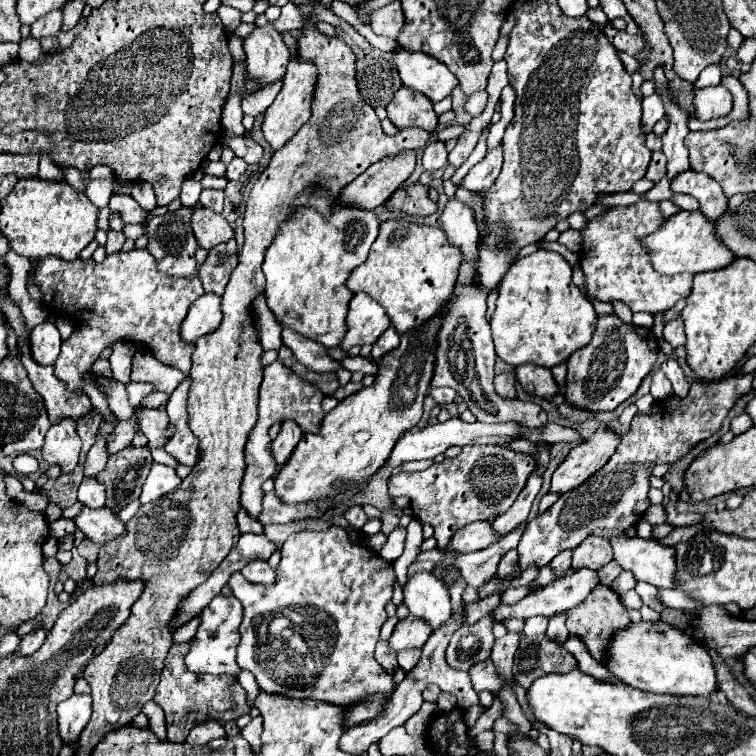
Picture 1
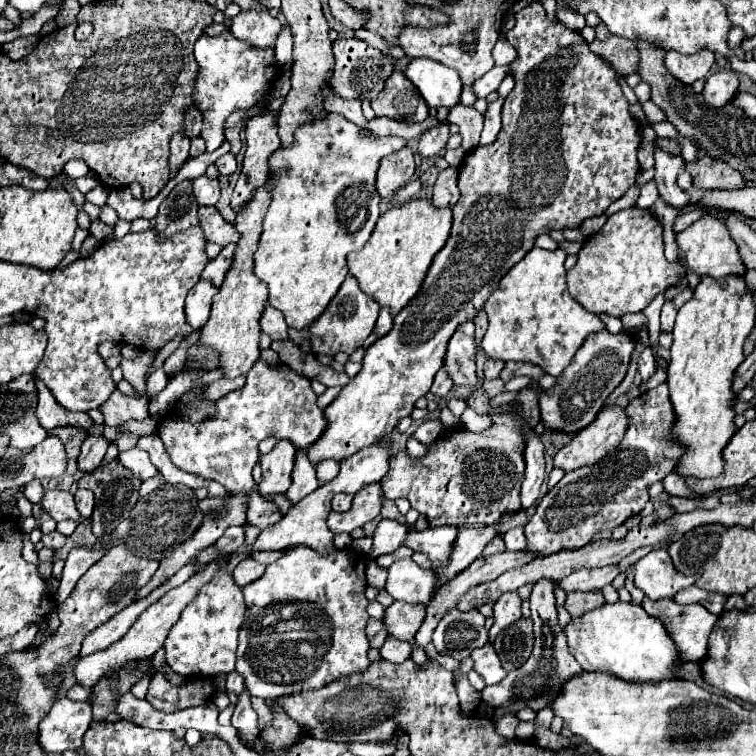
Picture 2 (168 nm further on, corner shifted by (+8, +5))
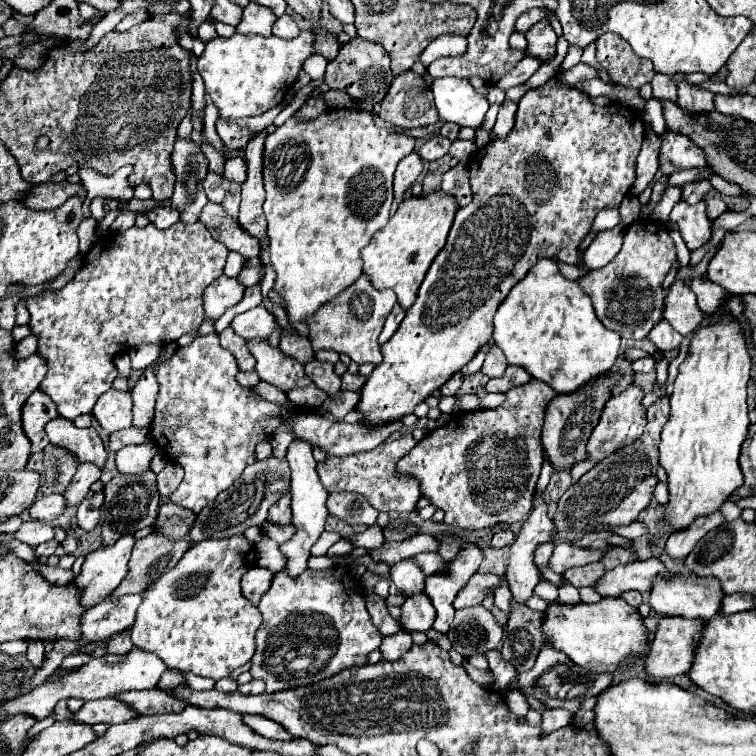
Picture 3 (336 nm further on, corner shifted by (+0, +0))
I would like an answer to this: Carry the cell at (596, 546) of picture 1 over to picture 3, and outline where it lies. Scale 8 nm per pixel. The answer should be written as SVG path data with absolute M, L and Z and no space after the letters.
M475 574L455 598L455 608L459 610L481 604L487 594L493 594L501 586L501 580L503 578L497 574Z

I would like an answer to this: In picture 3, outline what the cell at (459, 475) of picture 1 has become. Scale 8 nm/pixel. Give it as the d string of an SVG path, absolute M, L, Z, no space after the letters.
M531 380L507 392L507 400L495 410L453 414L453 418L429 432L409 454L397 462L397 472L419 482L421 496L445 512L443 524L463 530L481 530L497 524L513 524L531 512L535 484L541 472L541 428L553 388Z

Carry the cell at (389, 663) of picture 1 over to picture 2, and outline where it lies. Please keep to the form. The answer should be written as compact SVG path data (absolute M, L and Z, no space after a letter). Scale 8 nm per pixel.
M369 619L367 621L367 637L369 637L369 645L371 647L375 647L375 649L379 649L381 645L383 645L383 641L385 641L385 637L387 637L387 627L385 627L385 623L381 621L381 619Z

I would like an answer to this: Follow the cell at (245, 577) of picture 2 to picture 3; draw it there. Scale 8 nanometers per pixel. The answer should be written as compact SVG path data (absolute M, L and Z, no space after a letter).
M253 566L249 568L249 572L241 578L241 590L243 596L249 598L255 606L259 604L259 598L267 592L267 588L271 586L271 578L273 574L261 566Z

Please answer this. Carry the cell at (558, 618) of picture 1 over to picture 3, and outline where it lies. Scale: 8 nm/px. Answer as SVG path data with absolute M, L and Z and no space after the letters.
M541 580L537 586L535 586L535 594L547 602L555 602L558 600L559 586L553 586L551 582L547 580Z

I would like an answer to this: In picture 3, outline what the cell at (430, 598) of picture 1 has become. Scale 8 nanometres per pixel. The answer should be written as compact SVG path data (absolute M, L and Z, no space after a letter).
M401 560L391 568L391 580L399 588L399 592L403 592L407 596L415 596L415 594L423 592L425 574L415 562Z

